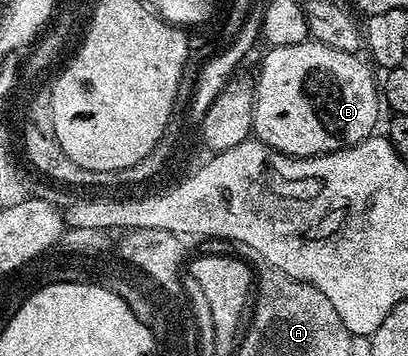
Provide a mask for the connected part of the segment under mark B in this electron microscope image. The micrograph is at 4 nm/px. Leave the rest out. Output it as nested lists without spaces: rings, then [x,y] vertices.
[[[307,42],[296,46],[271,47],[270,53],[262,60],[262,65],[258,68],[258,80],[253,81],[254,85],[254,131],[253,135],[262,140],[269,148],[274,148],[278,152],[283,152],[289,156],[323,156],[329,152],[335,152],[348,146],[356,146],[356,142],[366,140],[375,135],[378,124],[378,104],[380,108],[380,84],[375,79],[371,84],[334,84],[334,76],[330,78],[332,66],[326,66],[326,46],[317,42]]]

